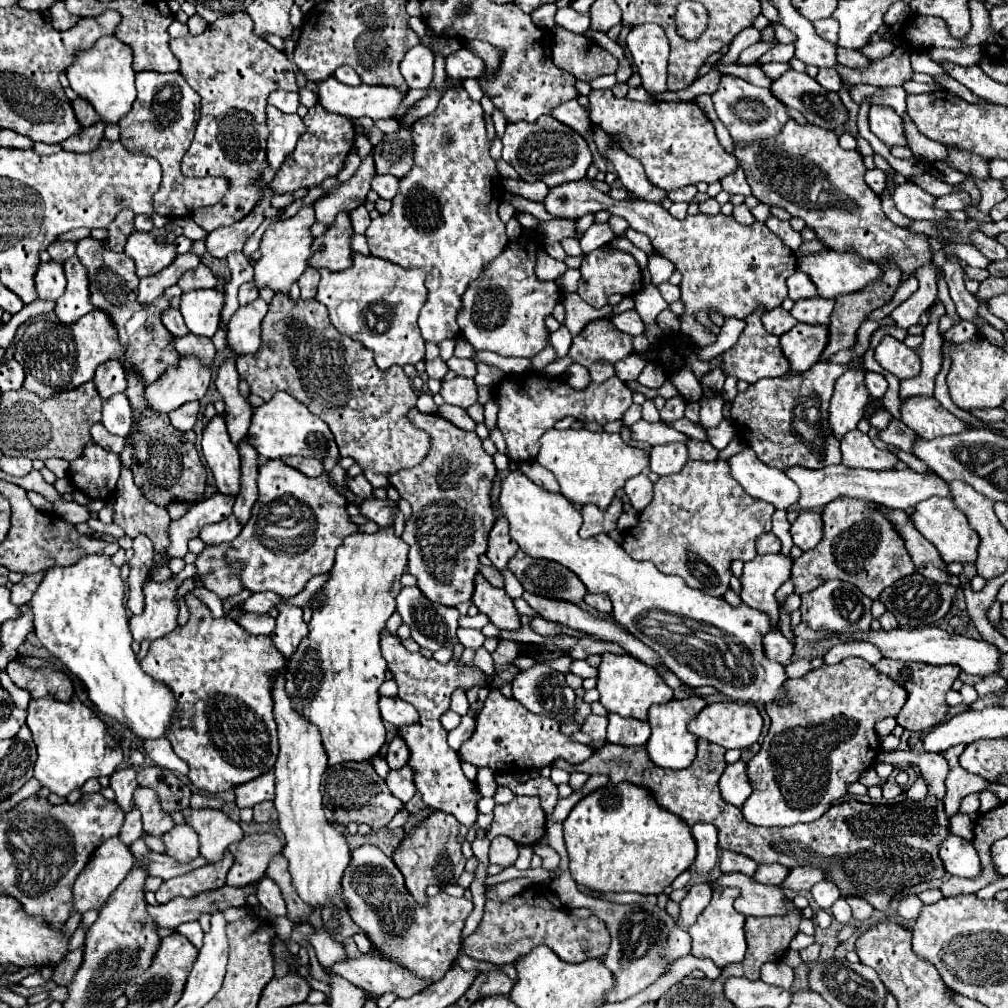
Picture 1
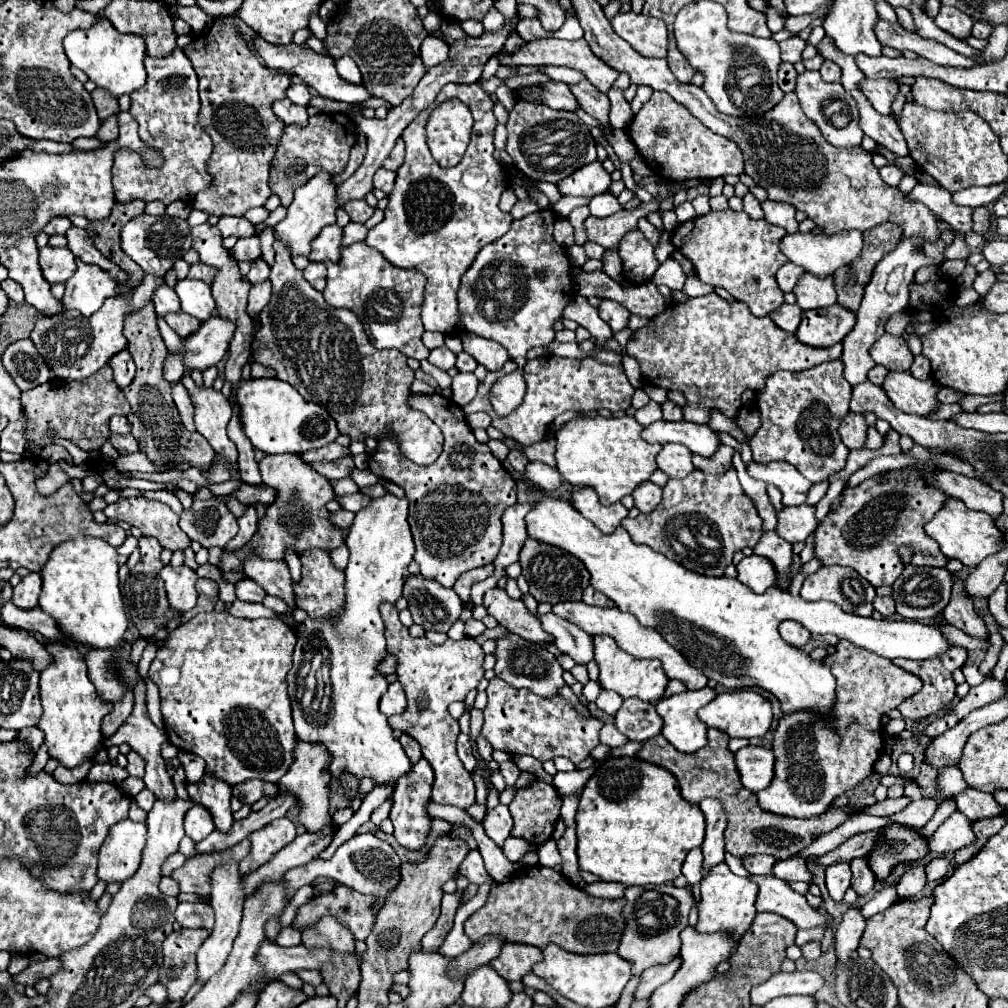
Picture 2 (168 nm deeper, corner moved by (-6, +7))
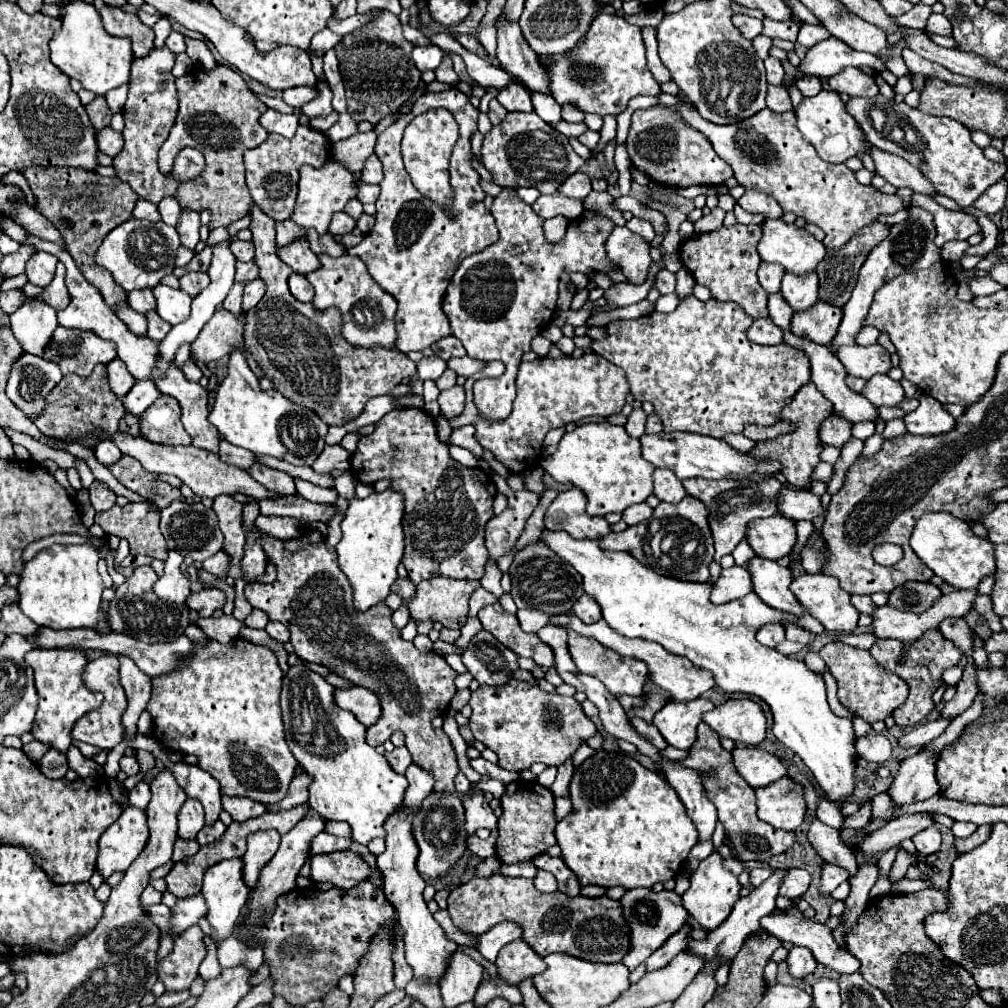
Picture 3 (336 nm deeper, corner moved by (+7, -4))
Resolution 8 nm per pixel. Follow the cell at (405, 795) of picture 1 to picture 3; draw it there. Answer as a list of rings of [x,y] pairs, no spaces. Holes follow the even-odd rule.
[[[412,763],[406,769],[406,779],[408,779],[408,789],[404,795],[404,811],[398,811],[386,821],[386,851],[376,857],[376,869],[382,875],[382,885],[386,899],[390,905],[396,909],[398,921],[404,927],[404,943],[406,943],[406,961],[414,969],[414,977],[428,977],[432,983],[438,983],[444,969],[446,961],[456,951],[456,943],[446,937],[444,929],[438,925],[438,921],[432,917],[432,913],[426,907],[426,901],[422,899],[422,891],[426,887],[426,881],[418,875],[416,871],[416,857],[418,857],[418,845],[412,837],[412,817],[416,815],[414,809],[420,807],[422,799],[434,789],[434,775],[430,771],[418,767]]]

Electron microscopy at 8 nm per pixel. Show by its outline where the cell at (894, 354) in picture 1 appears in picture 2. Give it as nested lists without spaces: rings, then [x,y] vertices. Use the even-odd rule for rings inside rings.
[[[887,332],[871,346],[869,354],[887,370],[909,370],[913,364],[913,354],[907,346],[907,340],[903,336],[893,336]]]

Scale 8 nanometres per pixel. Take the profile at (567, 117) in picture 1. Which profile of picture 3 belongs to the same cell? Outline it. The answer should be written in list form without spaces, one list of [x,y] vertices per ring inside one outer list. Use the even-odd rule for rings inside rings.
[[[510,83],[506,87],[500,89],[498,93],[498,103],[506,109],[506,111],[532,111],[532,101],[530,101],[530,93],[526,91],[526,87]]]

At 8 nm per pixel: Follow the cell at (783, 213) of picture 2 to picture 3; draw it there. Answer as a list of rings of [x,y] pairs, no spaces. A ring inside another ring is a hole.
[[[746,191],[740,199],[738,205],[750,213],[762,213],[766,219],[778,219],[782,217],[782,209],[776,203],[772,195],[766,195],[762,191]]]

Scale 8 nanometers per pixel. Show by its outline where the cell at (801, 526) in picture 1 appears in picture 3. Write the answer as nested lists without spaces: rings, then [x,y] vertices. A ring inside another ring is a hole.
[[[784,515],[754,519],[754,523],[746,527],[744,539],[758,557],[778,561],[780,557],[786,557],[796,543],[796,525]]]

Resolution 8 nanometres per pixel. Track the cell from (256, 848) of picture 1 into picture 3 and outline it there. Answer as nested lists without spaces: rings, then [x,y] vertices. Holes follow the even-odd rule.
[[[270,829],[270,831],[256,831],[248,839],[248,851],[242,857],[244,859],[244,881],[248,887],[254,887],[258,881],[258,871],[274,857],[274,851],[278,851],[280,843],[280,833]]]

